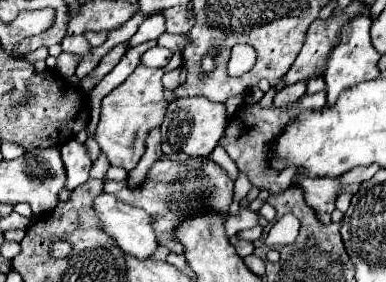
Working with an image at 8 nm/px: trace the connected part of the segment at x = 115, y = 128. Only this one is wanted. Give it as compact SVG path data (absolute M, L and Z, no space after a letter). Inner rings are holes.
M139 63L137 69L103 99L95 139L111 165L131 171L145 153L145 141L149 137L149 131L163 123L169 103L163 95L161 77L163 69L151 69Z

